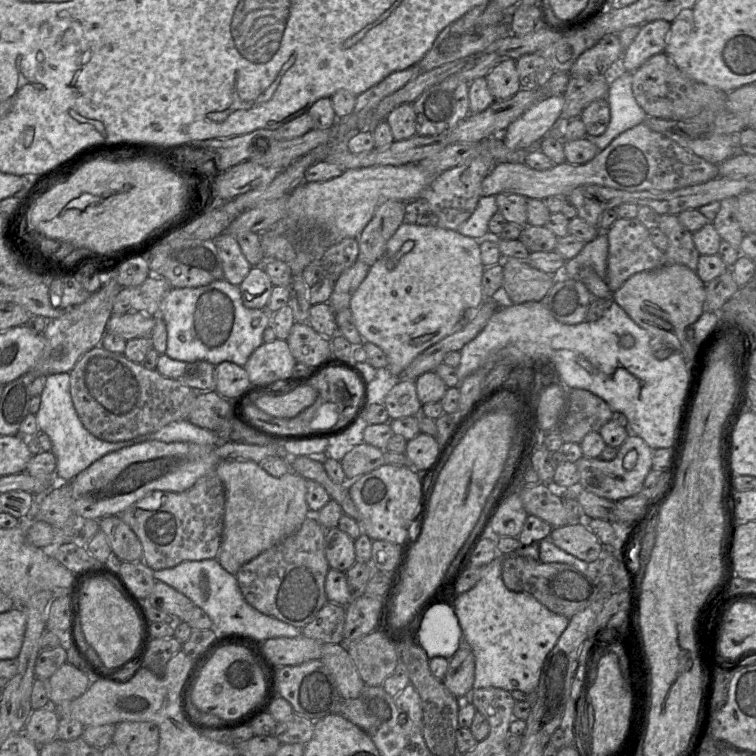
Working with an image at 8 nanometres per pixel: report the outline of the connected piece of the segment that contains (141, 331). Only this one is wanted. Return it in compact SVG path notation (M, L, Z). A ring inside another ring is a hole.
M141 312L112 315L107 323L107 332L117 334L126 341L150 337L156 324L156 317Z

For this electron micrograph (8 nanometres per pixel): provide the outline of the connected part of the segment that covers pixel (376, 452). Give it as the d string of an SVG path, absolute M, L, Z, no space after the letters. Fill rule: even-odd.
M365 442L354 446L341 459L347 482L353 481L386 464L384 453L385 450L381 450Z

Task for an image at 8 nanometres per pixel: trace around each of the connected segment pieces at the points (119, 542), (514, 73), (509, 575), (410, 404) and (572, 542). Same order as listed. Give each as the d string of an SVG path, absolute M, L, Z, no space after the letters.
M118 515L100 519L99 530L106 535L116 560L142 561L143 550L139 538Z
M514 59L503 60L485 78L496 101L508 99L521 90L516 60Z
M511 554L501 555L502 578L505 586L513 592L526 592L535 597L550 611L572 618L594 601L599 592L599 581L567 563L543 563L540 560Z
M400 379L386 395L383 403L390 420L415 416L422 406L417 396L415 380Z
M585 520L578 524L553 528L549 539L566 553L586 563L596 561L602 551L602 543L585 525Z

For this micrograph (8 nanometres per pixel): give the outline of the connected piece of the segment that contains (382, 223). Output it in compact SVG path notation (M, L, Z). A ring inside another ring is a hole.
M389 200L380 205L358 236L358 259L372 266L385 252L389 239L404 222L406 202Z

